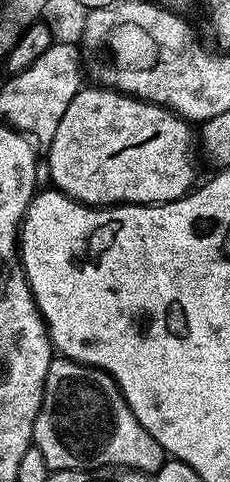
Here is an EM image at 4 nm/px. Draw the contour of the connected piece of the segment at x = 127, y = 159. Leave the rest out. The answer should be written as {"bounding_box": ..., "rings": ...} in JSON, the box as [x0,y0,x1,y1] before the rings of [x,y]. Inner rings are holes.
{"bounding_box":[46,85,198,205],"rings":[[[103,85],[85,86],[70,101],[66,113],[62,113],[58,133],[54,133],[54,141],[46,148],[51,182],[55,190],[89,205],[154,204],[182,199],[197,182],[198,143],[188,127],[191,127],[189,120],[161,104],[146,103],[135,95],[125,95]]]}

